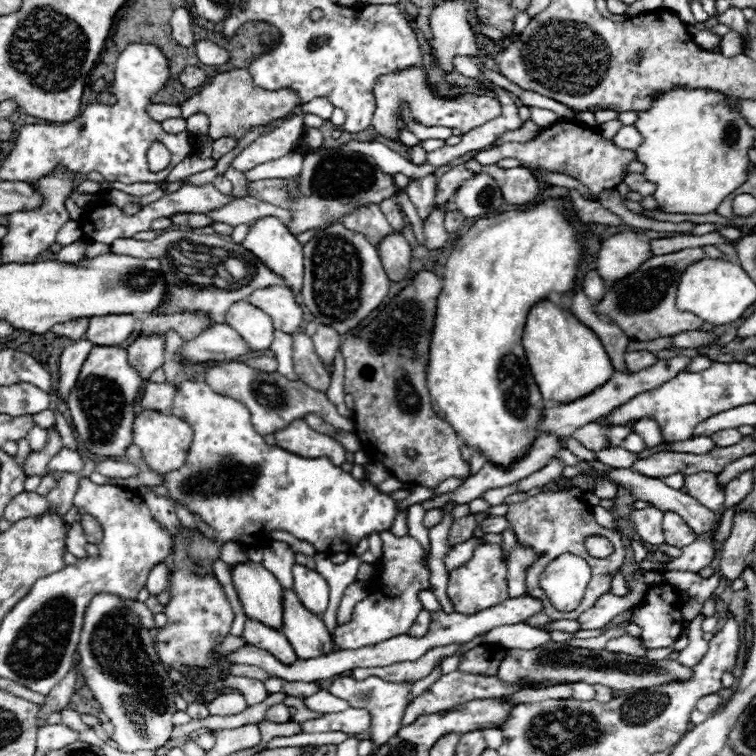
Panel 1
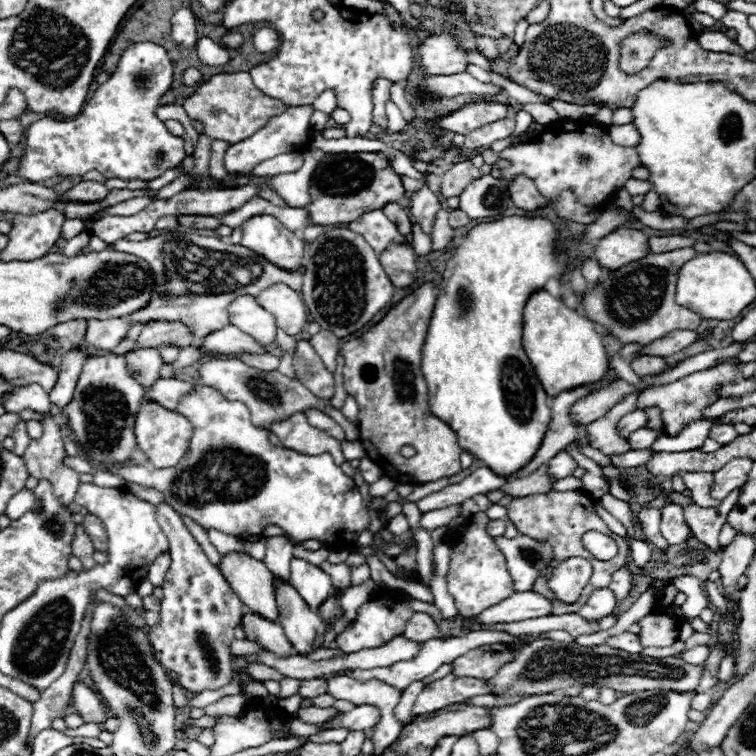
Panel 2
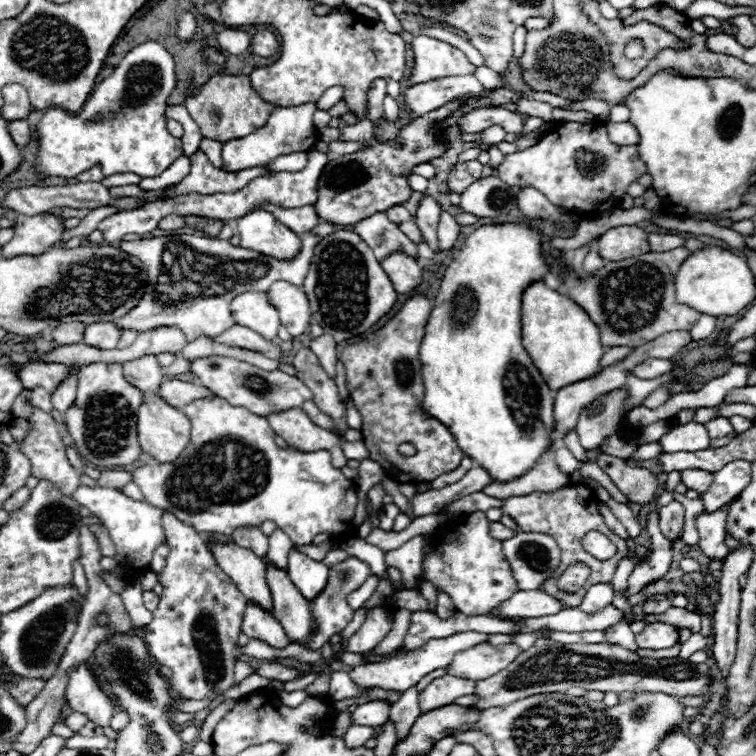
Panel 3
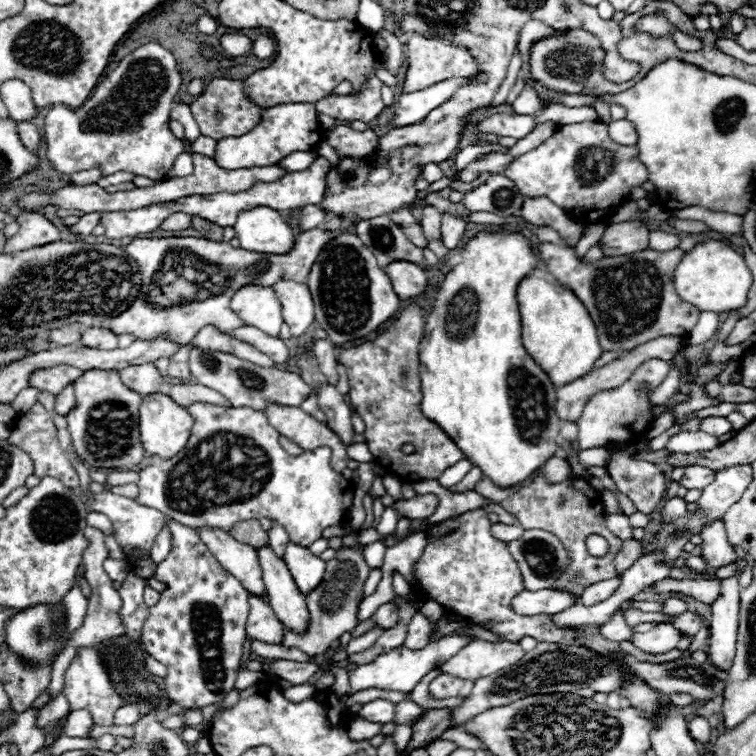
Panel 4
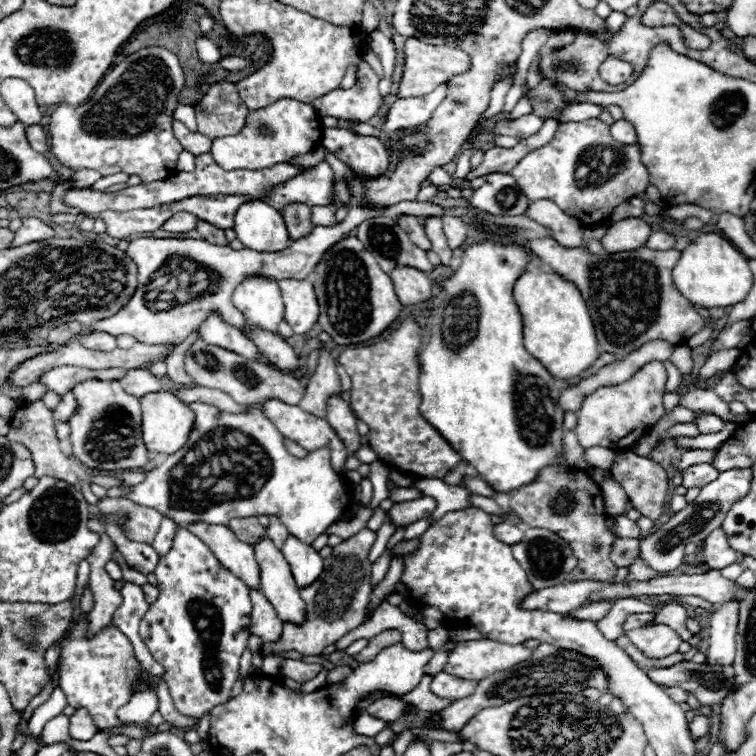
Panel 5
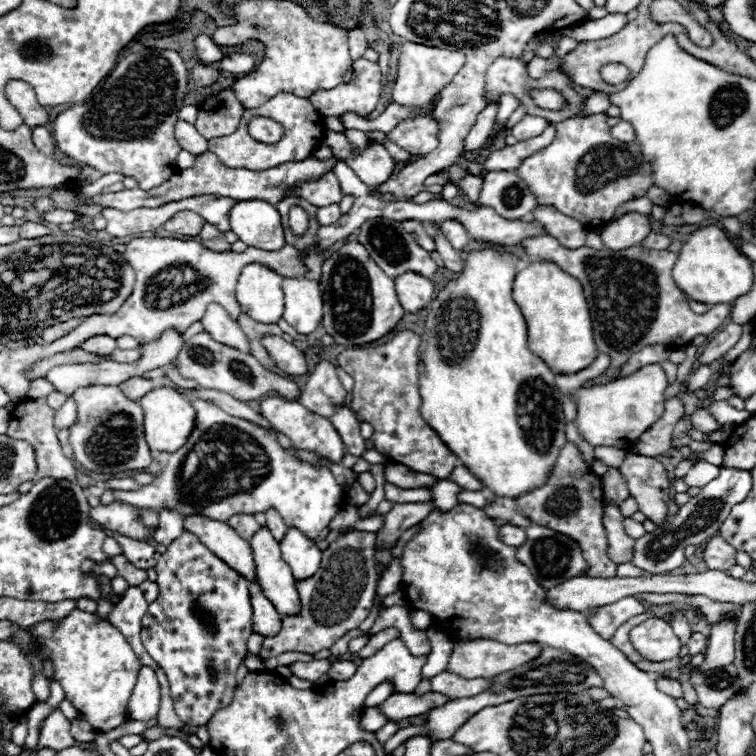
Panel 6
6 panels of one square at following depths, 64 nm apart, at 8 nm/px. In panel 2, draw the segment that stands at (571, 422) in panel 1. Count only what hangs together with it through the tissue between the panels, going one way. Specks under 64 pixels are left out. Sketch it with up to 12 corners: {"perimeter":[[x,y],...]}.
{"perimeter":[[618,380],[572,406],[576,424],[588,424],[618,404],[632,386]]}

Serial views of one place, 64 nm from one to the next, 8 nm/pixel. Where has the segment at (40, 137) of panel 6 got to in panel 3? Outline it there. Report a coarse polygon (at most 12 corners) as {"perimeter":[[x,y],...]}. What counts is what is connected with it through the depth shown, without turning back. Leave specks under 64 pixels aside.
{"perimeter":[[14,120],[10,134],[18,146],[28,146],[34,130],[26,120]]}

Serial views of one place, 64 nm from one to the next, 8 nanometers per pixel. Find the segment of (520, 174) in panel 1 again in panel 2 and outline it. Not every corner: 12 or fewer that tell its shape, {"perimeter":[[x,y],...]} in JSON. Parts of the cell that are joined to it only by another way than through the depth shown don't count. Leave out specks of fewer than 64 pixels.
{"perimeter":[[526,176],[508,184],[512,202],[526,212],[546,206],[546,198]]}

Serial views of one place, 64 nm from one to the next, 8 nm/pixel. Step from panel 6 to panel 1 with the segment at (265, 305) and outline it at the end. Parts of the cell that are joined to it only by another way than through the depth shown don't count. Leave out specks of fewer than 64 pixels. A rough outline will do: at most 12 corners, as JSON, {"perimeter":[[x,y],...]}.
{"perimeter":[[248,300],[228,308],[232,326],[256,352],[274,338],[272,318]]}

